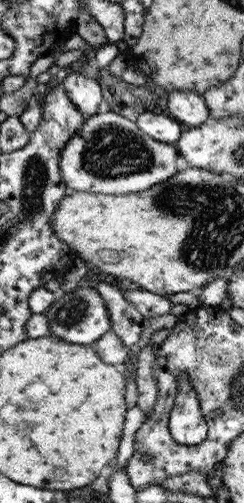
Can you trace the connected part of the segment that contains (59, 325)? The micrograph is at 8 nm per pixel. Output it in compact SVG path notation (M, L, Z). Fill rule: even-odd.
M79 286L77 290L58 295L53 305L44 313L49 322L51 336L67 342L93 345L105 333L112 332L111 318L105 300L91 286Z

